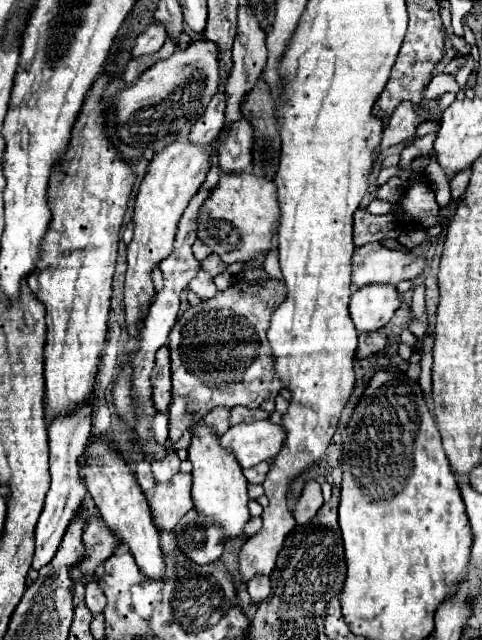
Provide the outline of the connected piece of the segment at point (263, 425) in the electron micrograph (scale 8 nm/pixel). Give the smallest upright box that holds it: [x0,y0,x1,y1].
[220,419,284,469]

